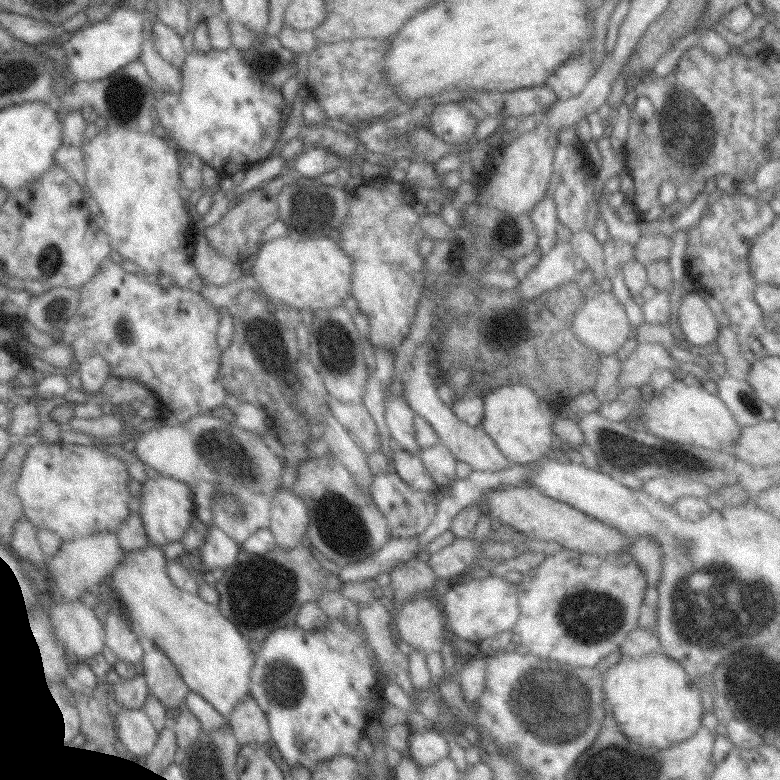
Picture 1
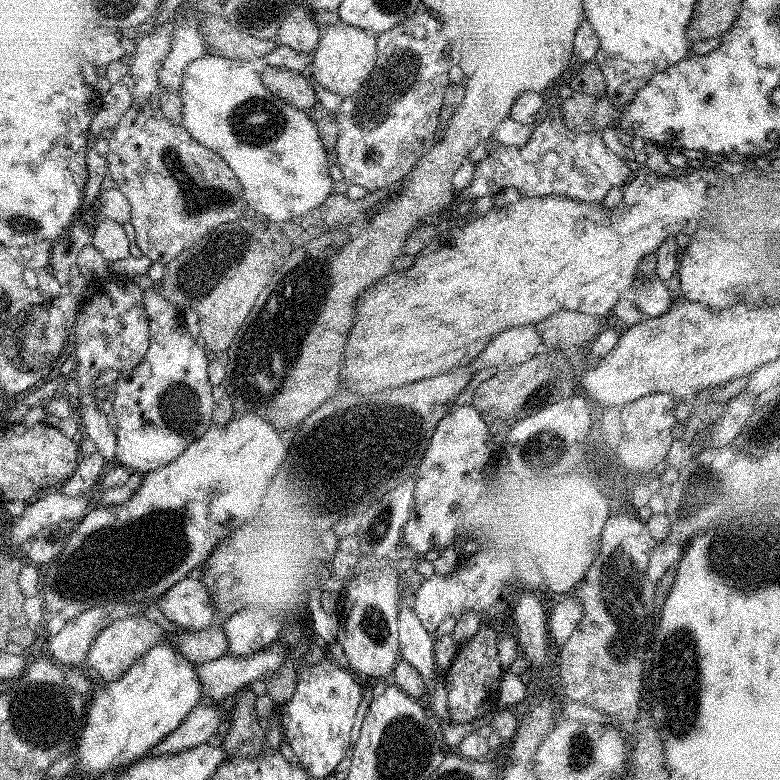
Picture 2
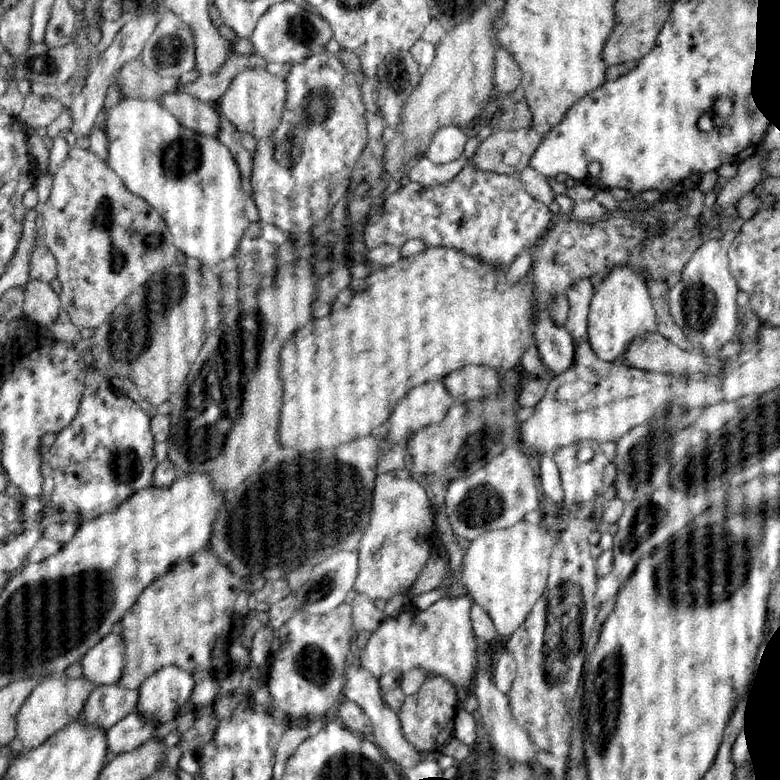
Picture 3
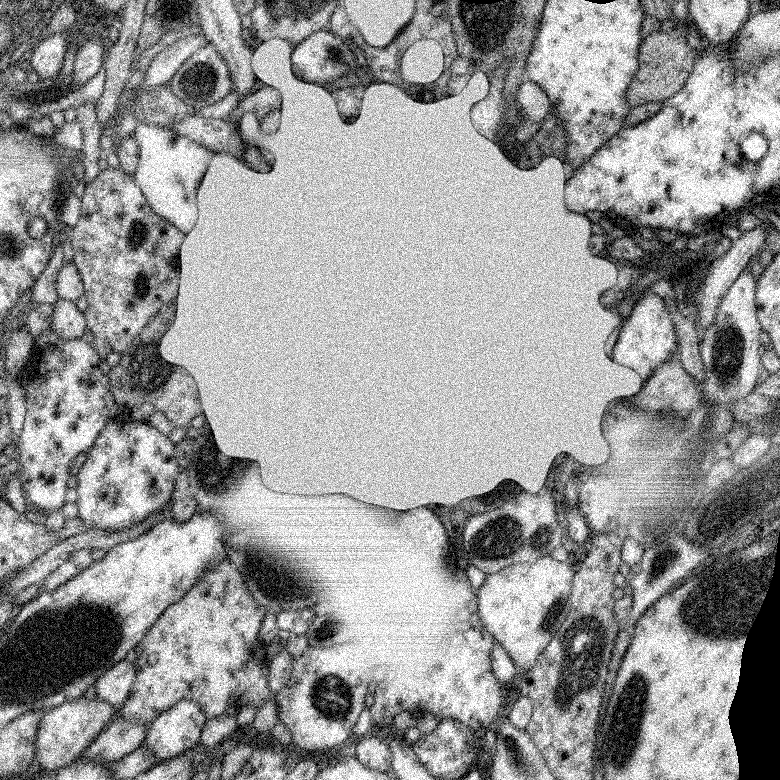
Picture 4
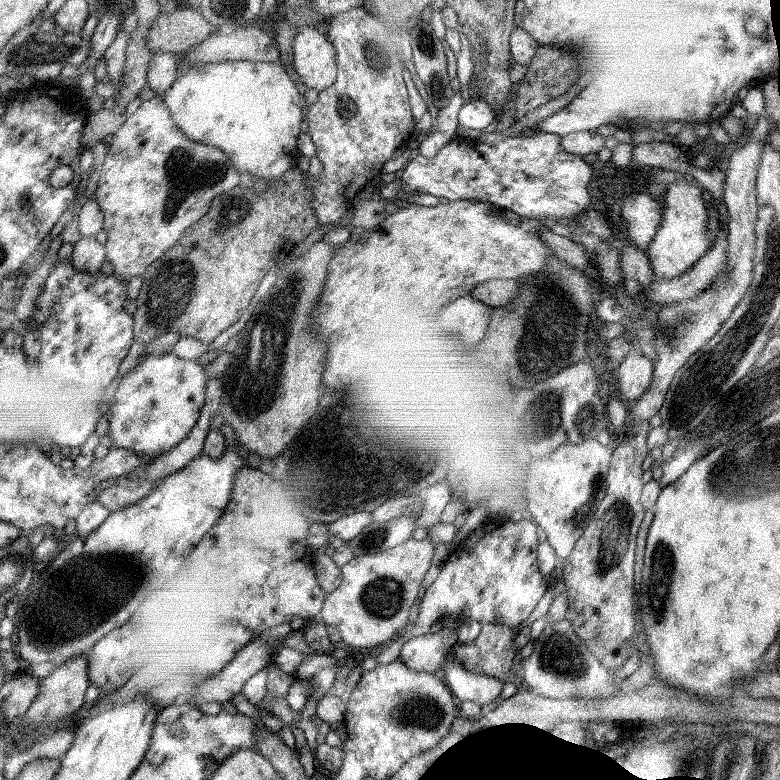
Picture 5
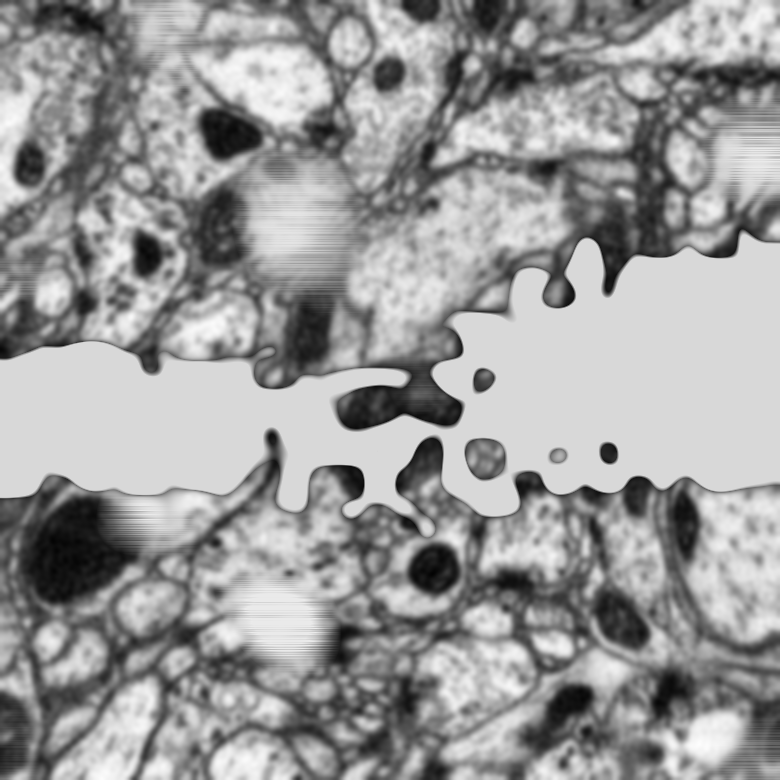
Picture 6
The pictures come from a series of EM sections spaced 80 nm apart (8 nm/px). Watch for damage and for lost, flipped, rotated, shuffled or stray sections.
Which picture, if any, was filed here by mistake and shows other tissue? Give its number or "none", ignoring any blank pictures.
1

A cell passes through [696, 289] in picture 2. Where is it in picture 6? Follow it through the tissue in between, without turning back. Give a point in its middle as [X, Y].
[708, 208]

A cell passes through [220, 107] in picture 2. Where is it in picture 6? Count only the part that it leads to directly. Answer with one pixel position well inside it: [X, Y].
[283, 84]

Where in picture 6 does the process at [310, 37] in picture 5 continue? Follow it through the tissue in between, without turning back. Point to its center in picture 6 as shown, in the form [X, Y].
[349, 45]

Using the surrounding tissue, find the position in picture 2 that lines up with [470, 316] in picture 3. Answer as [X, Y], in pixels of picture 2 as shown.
[562, 263]

